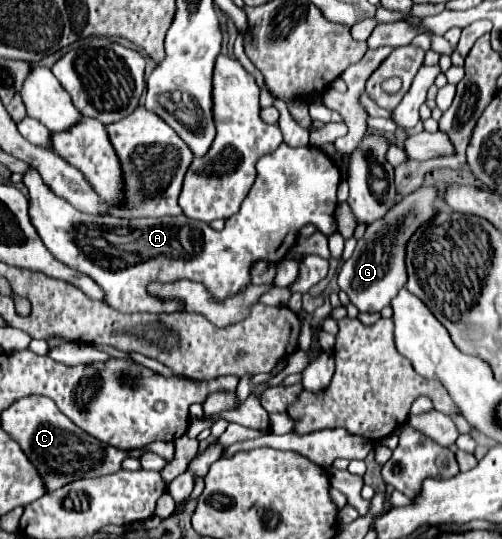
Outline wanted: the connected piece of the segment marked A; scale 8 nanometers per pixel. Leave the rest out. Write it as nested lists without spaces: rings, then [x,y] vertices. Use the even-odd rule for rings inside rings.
[[[285,142],[259,158],[257,162],[257,180],[247,194],[247,198],[241,204],[241,210],[227,218],[225,228],[221,232],[213,230],[209,224],[191,220],[187,216],[163,216],[163,218],[115,218],[115,216],[89,216],[81,214],[79,210],[73,210],[69,202],[63,198],[57,198],[41,180],[35,168],[31,168],[23,176],[23,184],[29,188],[31,200],[29,200],[29,216],[33,226],[37,228],[43,244],[49,248],[49,252],[63,264],[67,264],[73,270],[79,270],[81,274],[89,276],[93,282],[97,282],[105,294],[105,302],[125,314],[133,312],[183,312],[185,306],[183,302],[175,298],[157,298],[155,294],[147,292],[147,286],[151,282],[177,282],[177,280],[193,280],[203,286],[207,286],[207,292],[211,298],[225,300],[233,294],[239,294],[243,288],[251,286],[251,268],[257,262],[271,262],[279,264],[285,258],[285,252],[289,252],[295,244],[295,238],[299,230],[307,224],[313,222],[325,236],[337,230],[335,222],[335,206],[337,206],[337,186],[339,186],[339,170],[331,158],[315,148],[315,146],[305,146],[305,148],[291,148]]]

